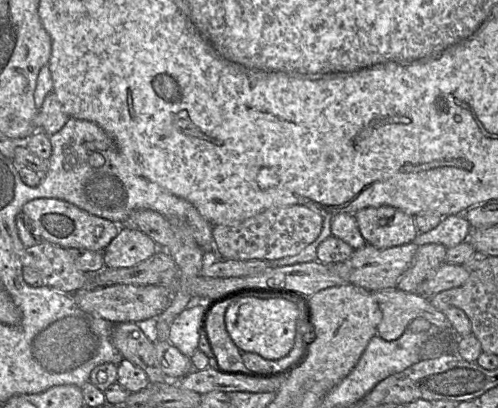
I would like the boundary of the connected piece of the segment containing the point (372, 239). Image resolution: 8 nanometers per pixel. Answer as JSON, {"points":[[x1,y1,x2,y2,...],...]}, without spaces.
{"points":[[392,206,367,207,353,215,366,243,377,249,411,243,418,234,414,216]]}

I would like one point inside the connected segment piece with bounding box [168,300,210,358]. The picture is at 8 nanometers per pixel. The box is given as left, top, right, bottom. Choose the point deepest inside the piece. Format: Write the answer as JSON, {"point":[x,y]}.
{"point":[184,333]}

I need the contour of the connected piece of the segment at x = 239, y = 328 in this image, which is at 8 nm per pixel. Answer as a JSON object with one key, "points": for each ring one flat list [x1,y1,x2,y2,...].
{"points":[[253,296,238,299,231,304,224,320,229,336,241,352,255,353,267,360,278,360,303,342,301,328,307,316,306,305,292,298]]}

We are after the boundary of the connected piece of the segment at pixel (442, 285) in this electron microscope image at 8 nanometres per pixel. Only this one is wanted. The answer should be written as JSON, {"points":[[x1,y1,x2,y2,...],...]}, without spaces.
{"points":[[444,263,432,278,420,285,419,294,431,298,442,291,462,286,469,275,462,265]]}

